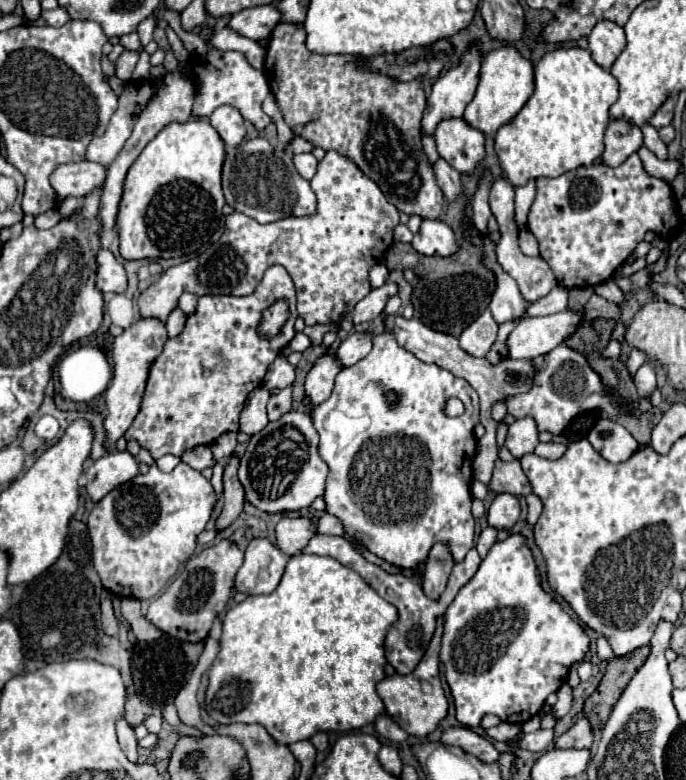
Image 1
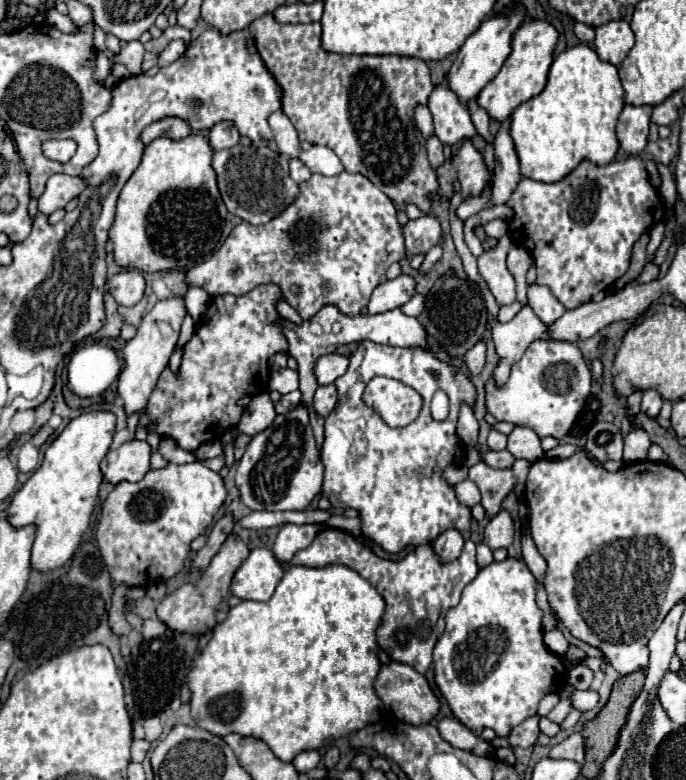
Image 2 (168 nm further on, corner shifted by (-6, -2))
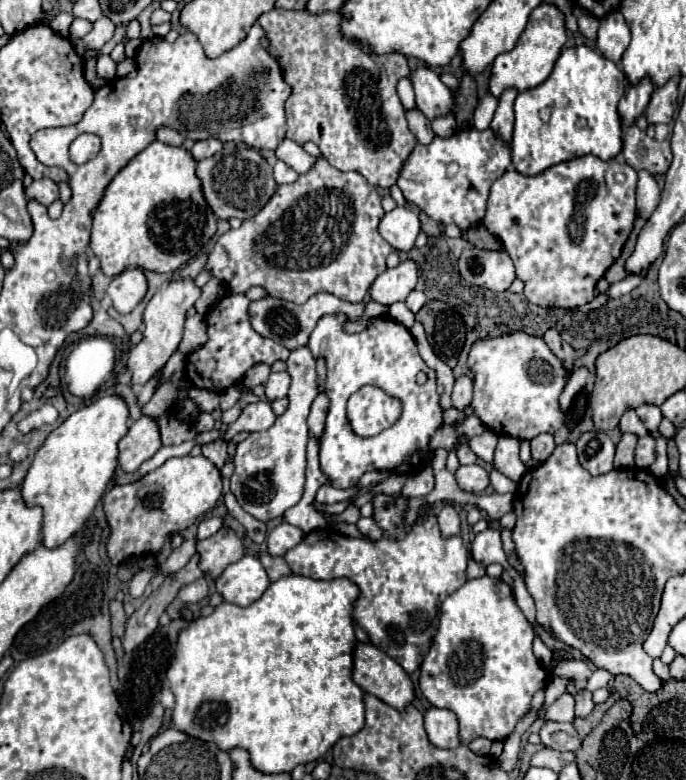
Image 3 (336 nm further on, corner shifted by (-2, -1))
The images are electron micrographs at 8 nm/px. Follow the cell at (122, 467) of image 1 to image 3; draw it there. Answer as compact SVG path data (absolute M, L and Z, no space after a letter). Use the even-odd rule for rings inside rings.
M143 415L137 419L129 433L119 441L119 467L127 473L139 469L143 461L153 457L161 447L159 425L153 417Z

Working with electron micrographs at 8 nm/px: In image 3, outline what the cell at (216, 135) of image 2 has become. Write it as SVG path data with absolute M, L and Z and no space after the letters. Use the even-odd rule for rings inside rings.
M205 139L205 141L197 141L191 149L191 155L195 157L195 161L201 161L205 157L215 155L217 151L223 149L223 143L219 139Z

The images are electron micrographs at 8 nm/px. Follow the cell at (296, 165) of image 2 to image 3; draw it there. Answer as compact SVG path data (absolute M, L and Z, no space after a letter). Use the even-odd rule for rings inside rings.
M275 161L275 165L273 165L273 177L275 177L275 181L279 183L279 185L285 185L285 183L293 183L297 177L299 177L299 173L295 173L291 167L287 167L285 163L281 163L281 161Z

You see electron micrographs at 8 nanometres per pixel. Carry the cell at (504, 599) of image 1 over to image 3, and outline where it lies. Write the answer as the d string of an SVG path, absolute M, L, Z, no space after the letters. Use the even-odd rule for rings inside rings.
M487 575L471 579L441 605L437 633L421 663L419 689L431 705L457 715L461 743L467 745L477 737L503 741L529 711L533 693L549 681L531 647L533 629L517 607L511 587Z

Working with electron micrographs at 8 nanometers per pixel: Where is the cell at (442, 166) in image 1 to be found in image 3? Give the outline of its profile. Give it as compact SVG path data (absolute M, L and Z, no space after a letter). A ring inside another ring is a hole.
M415 107L415 109L409 109L407 111L407 121L409 121L409 129L411 133L417 137L419 143L431 143L433 139L433 129L431 129L431 121L425 119L425 115L421 115L421 111Z

